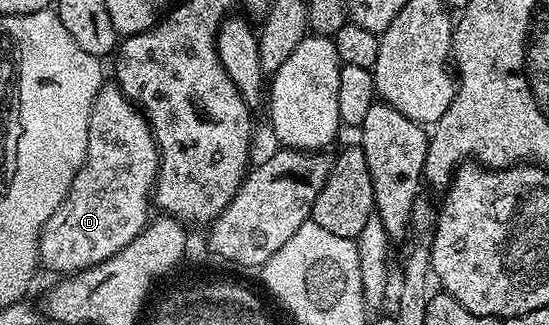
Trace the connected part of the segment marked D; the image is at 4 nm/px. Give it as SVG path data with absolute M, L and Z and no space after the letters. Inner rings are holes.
M117 84L103 85L99 90L96 100L92 104L92 116L88 124L88 148L86 149L86 159L81 168L76 172L76 176L72 180L70 190L66 193L66 199L60 204L60 208L48 220L48 224L42 229L38 235L38 257L41 265L46 266L50 270L55 270L55 275L69 276L77 274L78 271L100 264L104 260L108 260L108 256L112 256L116 252L120 252L120 248L124 248L128 243L146 227L148 215L146 213L152 210L151 194L154 189L155 182L158 181L158 146L154 142L154 137L150 131L150 123L146 121L145 114L134 105L130 99L124 96L124 92Z

